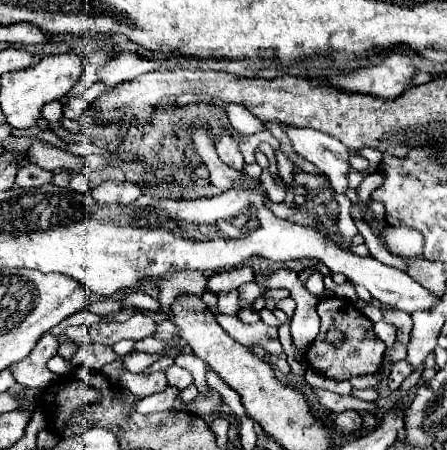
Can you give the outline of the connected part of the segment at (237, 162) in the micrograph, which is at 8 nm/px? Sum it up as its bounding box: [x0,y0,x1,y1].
[215,134,245,170]

